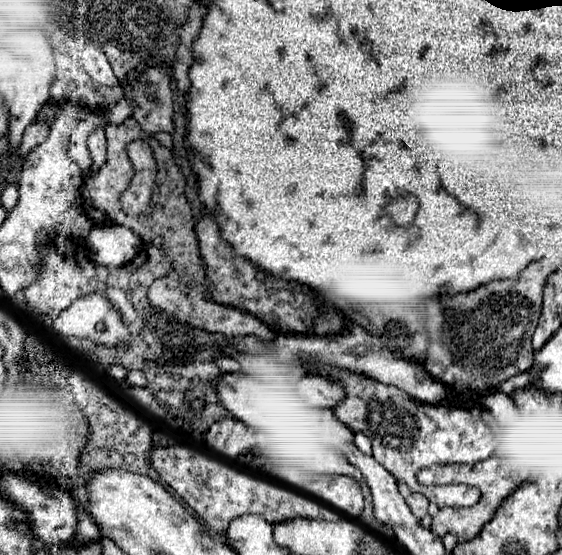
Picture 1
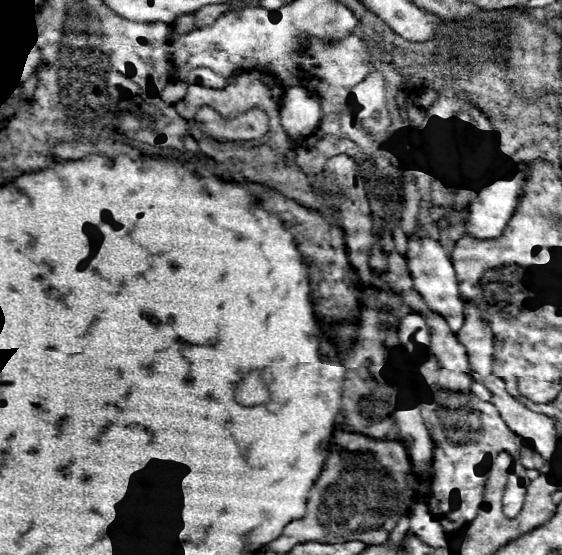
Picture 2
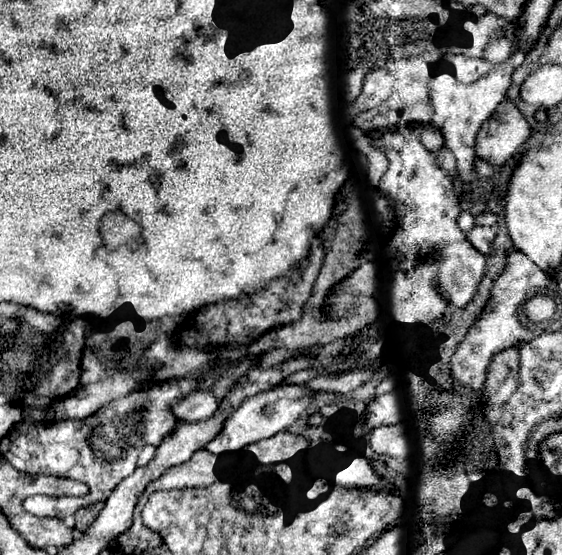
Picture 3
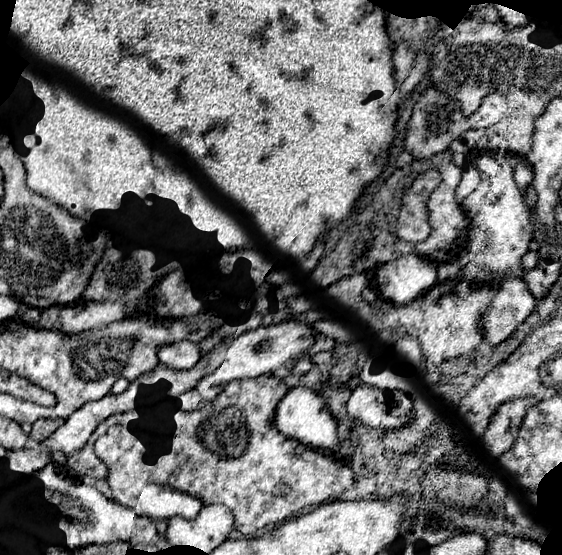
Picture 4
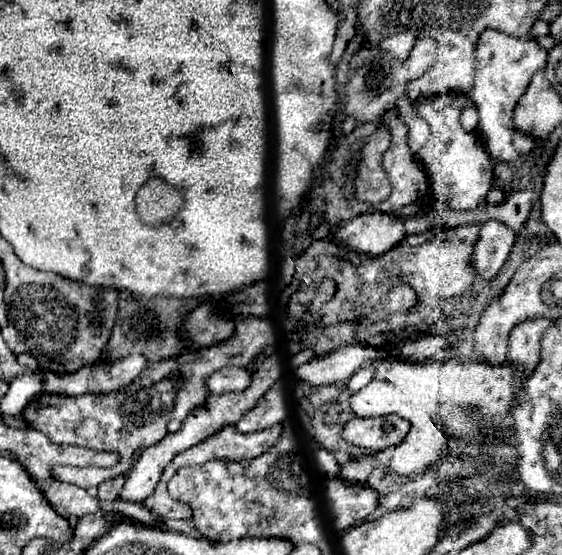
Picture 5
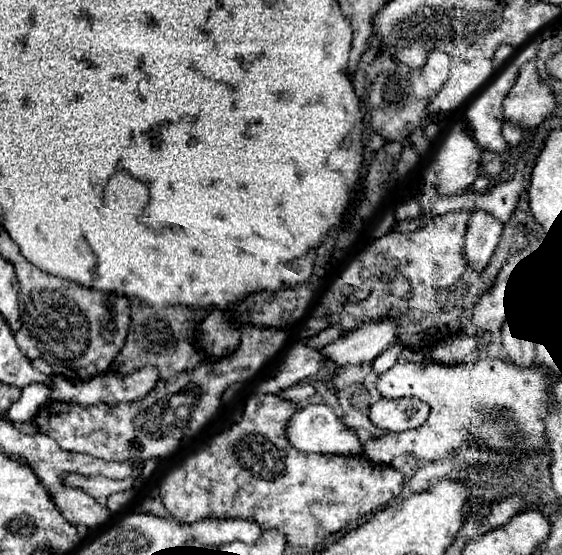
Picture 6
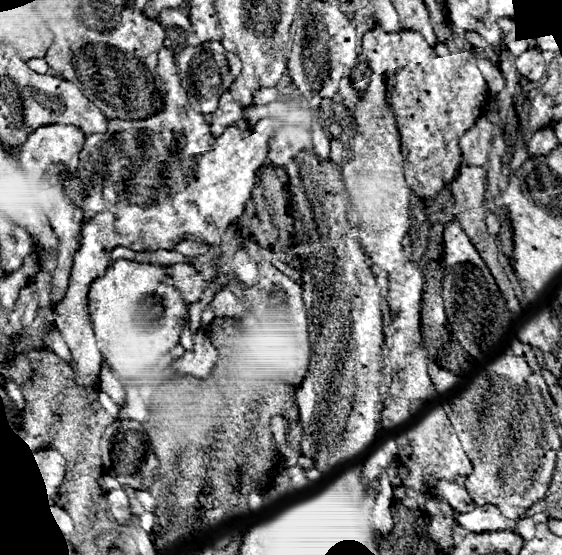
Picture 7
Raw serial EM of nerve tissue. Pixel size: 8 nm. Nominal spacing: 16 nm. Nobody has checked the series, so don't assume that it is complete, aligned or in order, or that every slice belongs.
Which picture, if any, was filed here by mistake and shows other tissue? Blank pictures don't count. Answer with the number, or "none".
7

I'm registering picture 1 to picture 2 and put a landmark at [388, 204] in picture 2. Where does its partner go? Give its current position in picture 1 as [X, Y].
[191, 346]

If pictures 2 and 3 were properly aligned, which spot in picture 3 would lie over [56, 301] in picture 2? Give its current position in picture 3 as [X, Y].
[174, 49]

